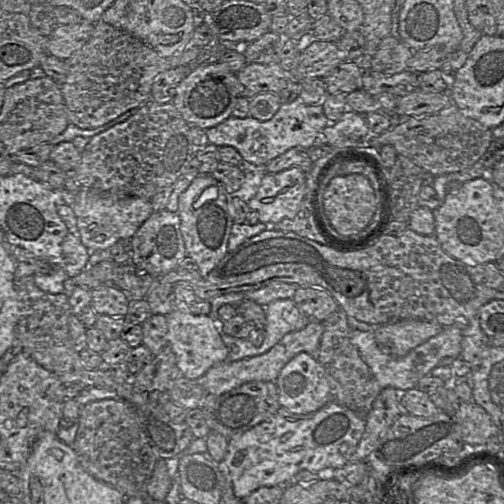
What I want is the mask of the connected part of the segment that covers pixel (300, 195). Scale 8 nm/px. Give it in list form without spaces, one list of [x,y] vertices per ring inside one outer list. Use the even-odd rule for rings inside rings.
[[[289,168],[277,173],[266,173],[256,195],[247,202],[250,210],[258,213],[264,224],[276,224],[283,219],[293,219],[299,212],[306,197],[306,174],[300,168]]]

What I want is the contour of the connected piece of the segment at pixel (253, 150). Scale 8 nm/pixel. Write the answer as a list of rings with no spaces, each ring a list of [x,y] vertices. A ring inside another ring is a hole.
[[[299,97],[291,103],[282,103],[278,112],[268,121],[259,121],[251,116],[247,118],[229,117],[223,123],[205,130],[210,144],[217,147],[231,146],[242,156],[243,165],[248,168],[264,168],[276,157],[293,147],[305,150],[312,148],[320,133],[328,125],[333,125],[324,114],[322,104],[307,105]]]

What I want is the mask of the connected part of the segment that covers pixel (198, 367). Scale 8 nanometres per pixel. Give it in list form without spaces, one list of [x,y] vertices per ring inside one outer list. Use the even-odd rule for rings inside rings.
[[[174,308],[166,315],[168,323],[167,342],[176,357],[180,376],[197,379],[211,367],[227,360],[228,350],[221,338],[221,330],[216,320],[209,315],[194,315]]]

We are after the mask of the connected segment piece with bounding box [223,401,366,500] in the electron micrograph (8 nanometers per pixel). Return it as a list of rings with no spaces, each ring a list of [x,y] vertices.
[[[335,401],[305,415],[294,414],[288,409],[280,407],[269,420],[229,439],[223,463],[227,466],[235,497],[243,500],[260,487],[290,484],[293,477],[301,470],[318,473],[324,468],[338,469],[343,467],[355,452],[365,430],[365,425],[366,418],[358,416]]]

